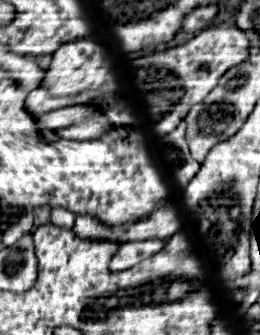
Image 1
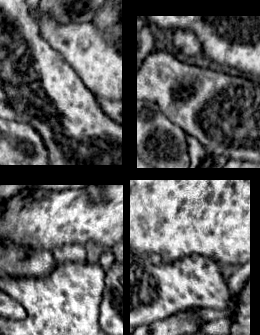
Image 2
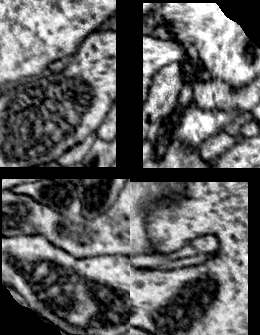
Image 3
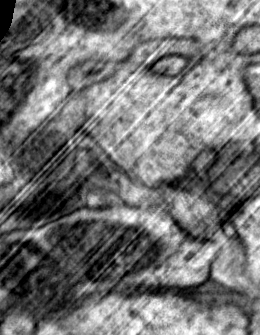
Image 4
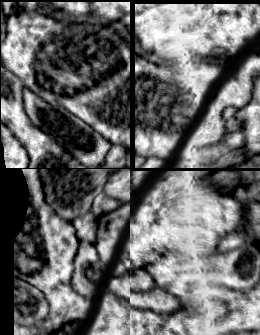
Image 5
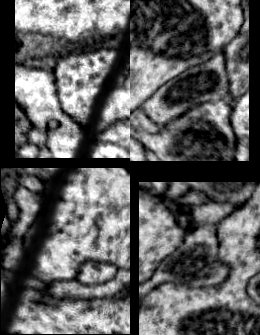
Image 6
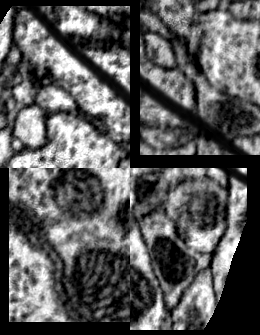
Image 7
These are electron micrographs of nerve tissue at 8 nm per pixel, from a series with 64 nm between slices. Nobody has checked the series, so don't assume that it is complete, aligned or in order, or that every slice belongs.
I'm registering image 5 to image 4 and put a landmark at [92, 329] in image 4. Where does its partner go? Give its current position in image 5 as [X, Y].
[150, 25]

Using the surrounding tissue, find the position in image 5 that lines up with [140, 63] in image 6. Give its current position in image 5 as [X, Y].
[106, 101]

